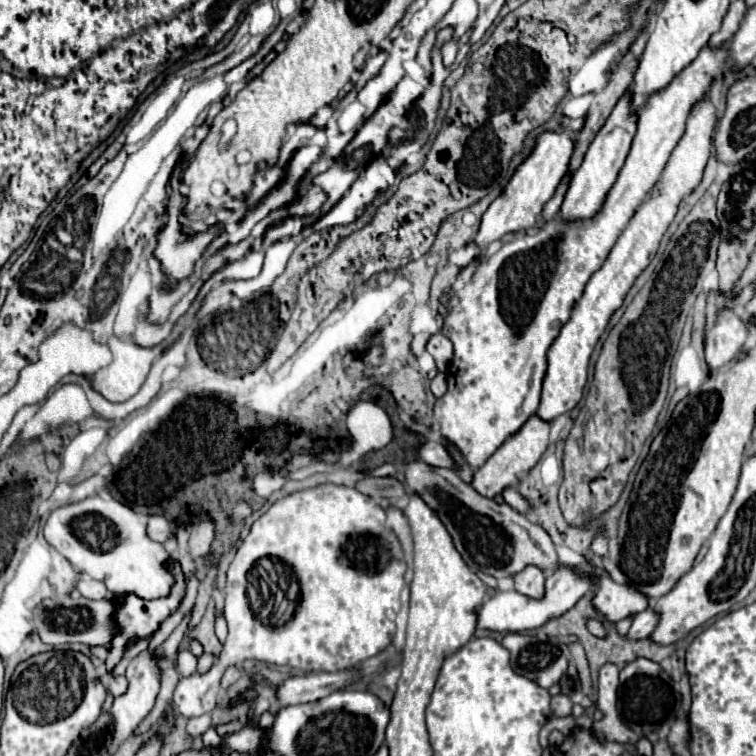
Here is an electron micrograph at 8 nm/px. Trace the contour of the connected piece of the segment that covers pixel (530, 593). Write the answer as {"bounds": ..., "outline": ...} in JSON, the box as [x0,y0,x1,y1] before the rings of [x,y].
{"bounds":[514,567,544,599],"outline":[[[526,567],[526,571],[514,575],[514,589],[526,597],[544,599],[544,573],[538,567]]]}

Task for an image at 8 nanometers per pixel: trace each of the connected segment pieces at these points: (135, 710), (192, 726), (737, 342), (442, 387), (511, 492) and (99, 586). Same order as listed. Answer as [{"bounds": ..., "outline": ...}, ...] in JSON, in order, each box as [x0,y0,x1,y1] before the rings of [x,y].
[{"bounds":[112,649,164,749],"outline":[[[144,649],[142,653],[138,653],[138,655],[130,661],[130,665],[128,665],[128,669],[126,669],[126,679],[128,679],[130,687],[128,687],[128,691],[126,691],[124,695],[116,697],[114,703],[112,703],[112,715],[114,715],[114,739],[112,739],[112,743],[114,743],[114,749],[116,749],[118,743],[124,741],[124,739],[140,725],[140,721],[152,711],[154,701],[156,701],[156,697],[158,697],[158,693],[160,693],[162,669],[160,669],[158,663],[160,663],[162,657],[164,657],[164,655],[156,655],[154,651]]]},{"bounds":[186,715,212,737],"outline":[[[200,715],[200,717],[194,717],[194,719],[188,721],[186,731],[188,731],[190,737],[196,737],[196,735],[202,735],[210,725],[212,725],[210,723],[210,715]]]},{"bounds":[706,311,746,371],"outline":[[[726,311],[726,315],[714,323],[714,331],[706,333],[706,363],[710,371],[734,359],[742,351],[746,335],[746,323],[734,311]]]},{"bounds":[430,373,447,398],"outline":[[[438,373],[435,378],[430,381],[430,390],[436,398],[442,397],[447,391],[447,380],[444,373]]]},{"bounds":[502,487,532,515],"outline":[[[506,487],[506,489],[502,491],[502,497],[504,497],[504,501],[506,501],[512,509],[516,509],[516,511],[522,513],[522,515],[528,515],[528,513],[532,511],[532,507],[530,507],[530,503],[526,501],[526,497],[522,497],[514,487]]]},{"bounds":[78,577,108,599],"outline":[[[82,577],[78,581],[78,587],[82,597],[86,599],[106,599],[108,597],[108,589],[102,581],[96,581],[96,579],[90,579],[90,577]]]}]

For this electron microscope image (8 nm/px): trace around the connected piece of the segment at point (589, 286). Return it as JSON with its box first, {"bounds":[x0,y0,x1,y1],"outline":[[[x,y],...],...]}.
{"bounds":[536,99,716,423],"outline":[[[706,99],[702,103],[694,105],[694,111],[686,123],[686,133],[680,139],[680,143],[674,147],[670,161],[664,167],[662,179],[654,185],[648,201],[644,201],[634,217],[630,219],[628,227],[620,233],[618,241],[614,243],[608,259],[604,265],[590,277],[586,283],[586,289],[582,297],[576,301],[570,319],[562,325],[560,335],[554,339],[554,343],[548,349],[548,369],[542,381],[542,393],[540,393],[540,405],[536,409],[536,417],[540,417],[546,423],[552,423],[562,413],[572,411],[578,401],[582,399],[582,391],[586,385],[586,373],[588,373],[588,359],[592,355],[592,349],[600,335],[604,333],[610,315],[622,305],[624,295],[632,287],[634,279],[640,275],[640,271],[650,263],[654,257],[658,243],[662,235],[666,233],[668,225],[672,223],[678,203],[684,195],[688,195],[702,179],[702,171],[706,167],[706,161],[710,157],[710,135],[716,125],[714,105]]]}

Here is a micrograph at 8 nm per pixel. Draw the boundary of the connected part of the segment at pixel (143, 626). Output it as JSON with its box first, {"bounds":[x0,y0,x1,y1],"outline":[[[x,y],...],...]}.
{"bounds":[106,563,186,671],"outline":[[[174,563],[174,577],[176,577],[174,591],[166,599],[144,601],[144,599],[138,599],[136,595],[120,597],[122,611],[118,611],[118,639],[114,639],[114,647],[110,647],[108,651],[108,659],[106,659],[108,671],[112,671],[122,659],[130,635],[138,635],[142,639],[150,637],[160,627],[160,623],[170,613],[176,611],[180,599],[184,597],[184,589],[186,589],[184,575],[178,563]]]}

